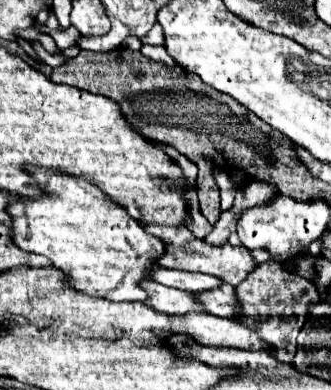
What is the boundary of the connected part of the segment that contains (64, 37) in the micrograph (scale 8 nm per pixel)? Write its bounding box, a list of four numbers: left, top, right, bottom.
[34,23,81,49]

